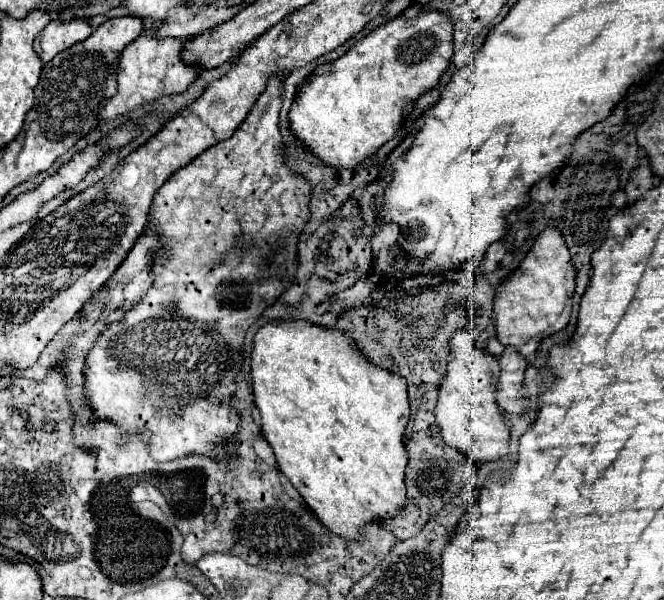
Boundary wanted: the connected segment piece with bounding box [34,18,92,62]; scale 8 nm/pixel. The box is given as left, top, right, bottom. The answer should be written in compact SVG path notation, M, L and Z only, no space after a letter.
M78 18L74 22L50 20L48 26L36 36L34 50L44 62L50 62L58 52L70 48L76 42L86 40L90 34L92 34L92 26L86 18Z

